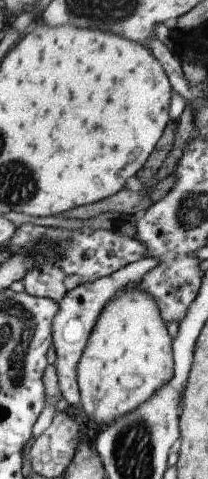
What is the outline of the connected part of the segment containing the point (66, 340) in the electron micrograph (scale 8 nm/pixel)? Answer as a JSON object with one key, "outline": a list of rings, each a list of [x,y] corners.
{"outline":[[[144,257],[139,261],[118,269],[111,275],[100,277],[94,282],[86,283],[69,290],[69,292],[65,294],[63,300],[58,302],[59,307],[52,321],[51,333],[56,352],[55,365],[59,387],[62,391],[63,398],[70,404],[78,406],[81,401],[77,379],[77,364],[104,305],[113,295],[117,294],[117,291],[128,287],[129,284],[139,283],[143,276],[147,272],[150,272],[150,269],[153,269],[158,265],[159,260],[156,257]]]}

